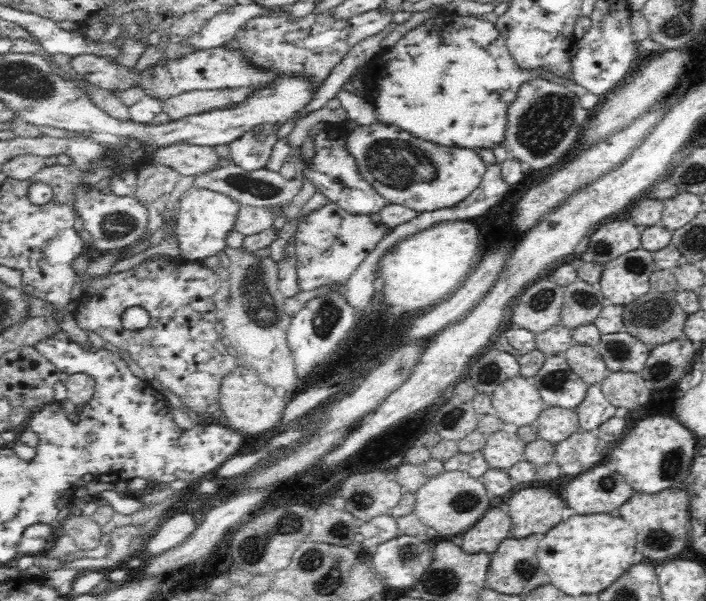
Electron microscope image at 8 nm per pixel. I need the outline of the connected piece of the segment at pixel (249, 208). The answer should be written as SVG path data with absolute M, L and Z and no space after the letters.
M242 204L235 222L235 232L244 236L268 232L279 212L270 207Z

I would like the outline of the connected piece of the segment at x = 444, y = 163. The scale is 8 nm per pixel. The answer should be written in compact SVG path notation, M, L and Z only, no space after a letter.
M380 122L358 125L349 131L345 151L354 159L360 176L388 203L402 204L419 213L464 200L482 182L488 168L476 151L441 147Z

